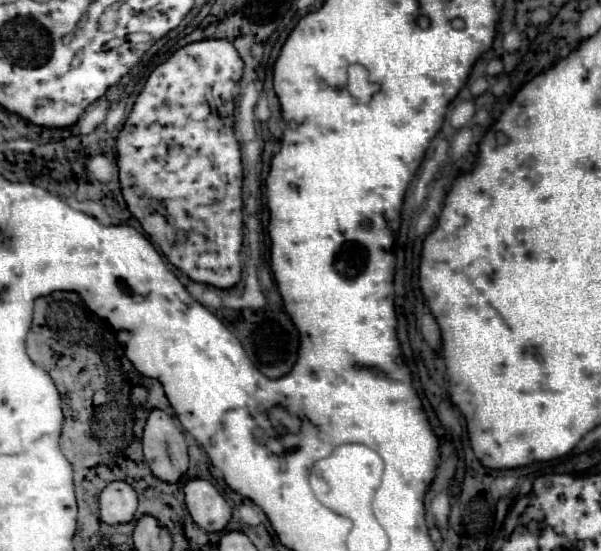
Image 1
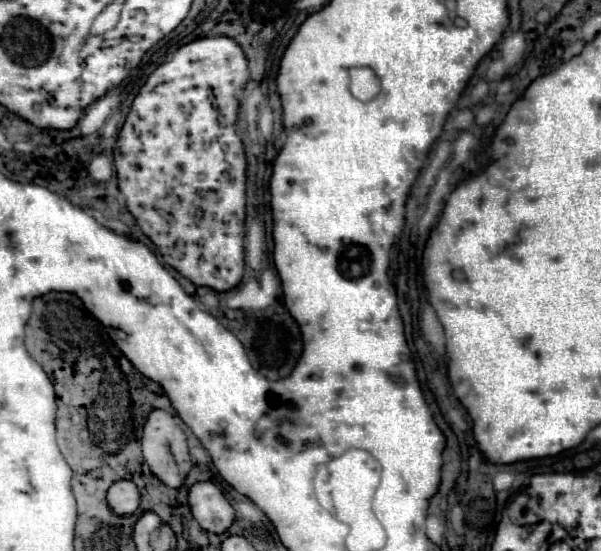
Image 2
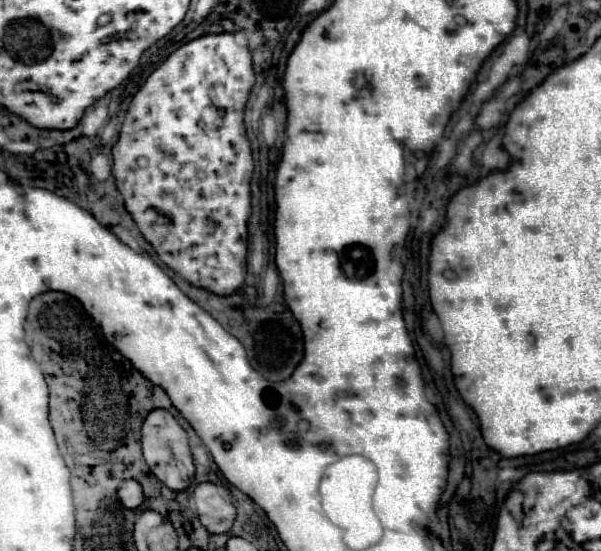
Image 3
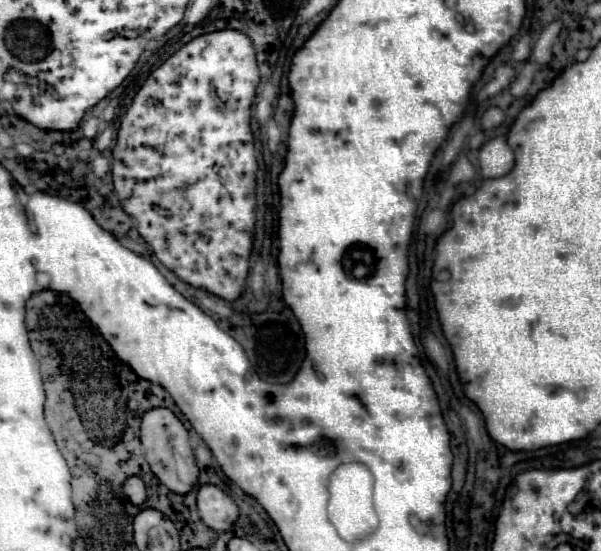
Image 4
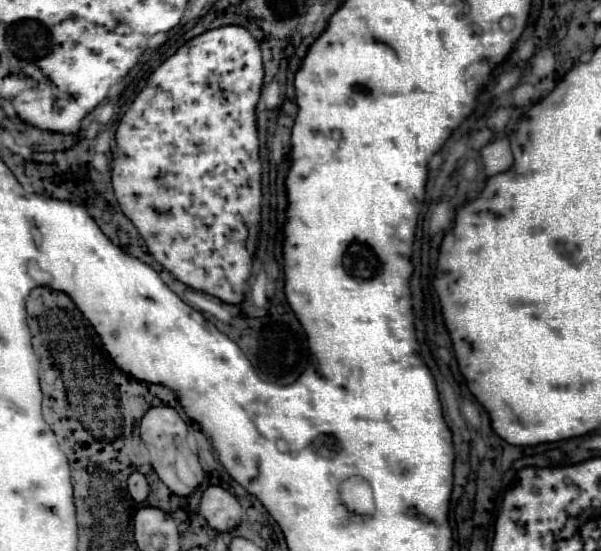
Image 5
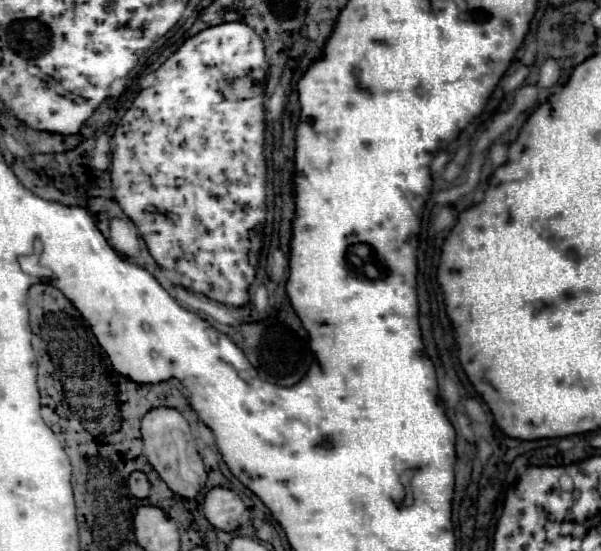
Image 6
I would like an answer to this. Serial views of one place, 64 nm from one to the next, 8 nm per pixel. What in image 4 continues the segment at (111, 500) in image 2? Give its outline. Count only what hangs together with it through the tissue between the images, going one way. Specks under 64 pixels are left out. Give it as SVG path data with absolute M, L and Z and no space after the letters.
M130 476L124 484L124 492L130 498L130 502L136 506L146 500L146 486L144 486L144 480L140 476Z

